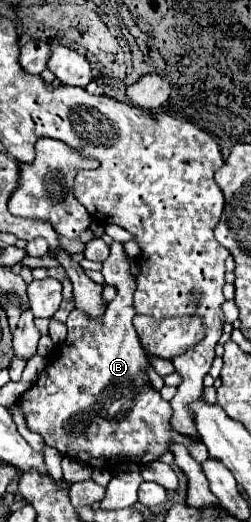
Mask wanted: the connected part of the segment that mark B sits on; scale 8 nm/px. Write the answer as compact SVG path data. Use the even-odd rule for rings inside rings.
M111 243L111 255L103 263L101 273L105 284L114 286L117 295L99 319L87 317L79 309L71 311L67 319L67 339L55 349L57 355L47 363L37 383L19 399L27 427L39 433L49 447L91 467L111 469L113 465L129 461L147 465L169 451L173 441L185 443L197 463L207 461L209 455L203 443L171 431L171 405L161 399L159 391L155 391L147 379L151 361L131 323L135 315L133 293L137 279L129 271L123 243ZM99 403L105 403L105 417L99 413Z

